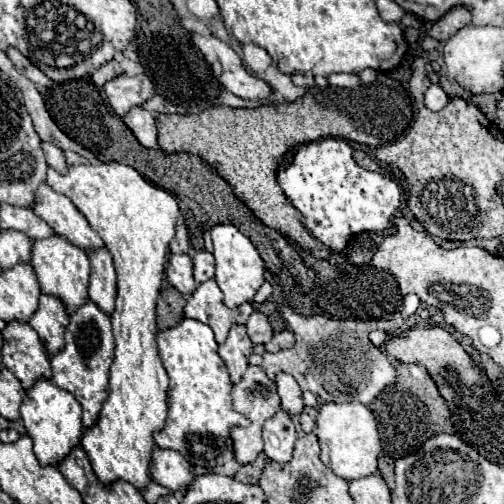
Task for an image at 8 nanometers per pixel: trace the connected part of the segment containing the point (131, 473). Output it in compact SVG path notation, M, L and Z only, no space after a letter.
M106 162L98 166L70 166L66 176L48 168L46 184L68 196L100 234L114 258L118 296L112 312L116 358L110 366L110 396L94 426L84 428L80 446L86 450L100 482L126 480L144 488L150 480L148 462L154 448L152 432L164 428L168 374L156 346L156 298L164 278L168 244L180 216L176 198L144 180L132 166Z

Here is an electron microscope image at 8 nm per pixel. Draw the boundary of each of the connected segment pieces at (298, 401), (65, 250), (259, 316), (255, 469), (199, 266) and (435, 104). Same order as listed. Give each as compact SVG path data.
M280 372L276 376L276 386L278 386L278 394L282 398L282 408L290 414L296 416L302 412L304 408L304 400L302 400L302 390L296 384L296 380L290 374Z
M54 234L44 240L32 240L32 268L38 276L40 290L44 294L56 296L66 304L68 312L74 312L86 302L88 296L88 276L90 276L90 260L82 248L72 244L60 234Z
M258 310L252 312L246 328L248 328L248 336L250 336L250 340L252 340L254 344L266 344L266 342L270 342L270 338L272 338L270 322L268 322L268 318L266 318L262 312L258 312Z
M260 454L254 462L240 466L240 470L236 472L236 476L234 476L234 478L236 478L238 482L258 484L258 478L260 478L260 474L262 474L262 470L264 470L264 464L266 464L266 456L264 456L264 454Z
M196 250L192 262L194 262L194 278L198 284L214 278L214 256L210 252Z
M430 84L430 88L426 90L426 96L424 96L424 102L426 102L426 106L430 108L430 110L442 110L444 106L446 106L446 102L448 102L448 96L446 96L446 92L442 90L442 86L440 84Z

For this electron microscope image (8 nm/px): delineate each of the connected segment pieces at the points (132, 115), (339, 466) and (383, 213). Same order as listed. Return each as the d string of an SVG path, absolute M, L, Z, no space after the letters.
M134 106L124 118L124 124L132 130L132 134L138 138L138 142L144 148L158 148L156 142L156 116L140 106Z
M326 402L318 410L318 426L314 434L320 440L320 460L340 478L344 480L354 480L354 478L364 478L372 476L378 472L376 460L382 452L380 446L380 434L376 428L376 420L370 408L358 402Z
M322 138L316 142L308 142L296 148L292 162L278 172L278 186L282 188L284 196L290 204L304 216L306 228L328 248L332 256L346 262L348 260L348 244L356 234L362 232L384 232L392 228L394 214L402 202L402 186L394 182L390 176L380 172L370 172L356 164L352 158L352 146L342 138Z

